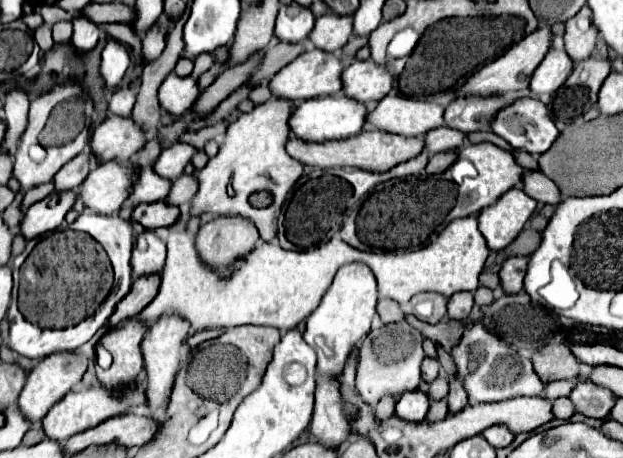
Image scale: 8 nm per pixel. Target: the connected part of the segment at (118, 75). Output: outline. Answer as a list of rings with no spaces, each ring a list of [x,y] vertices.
[[[109,38],[103,48],[103,60],[101,60],[101,76],[105,80],[107,90],[115,90],[119,86],[129,62],[131,62],[129,50],[117,40]]]

